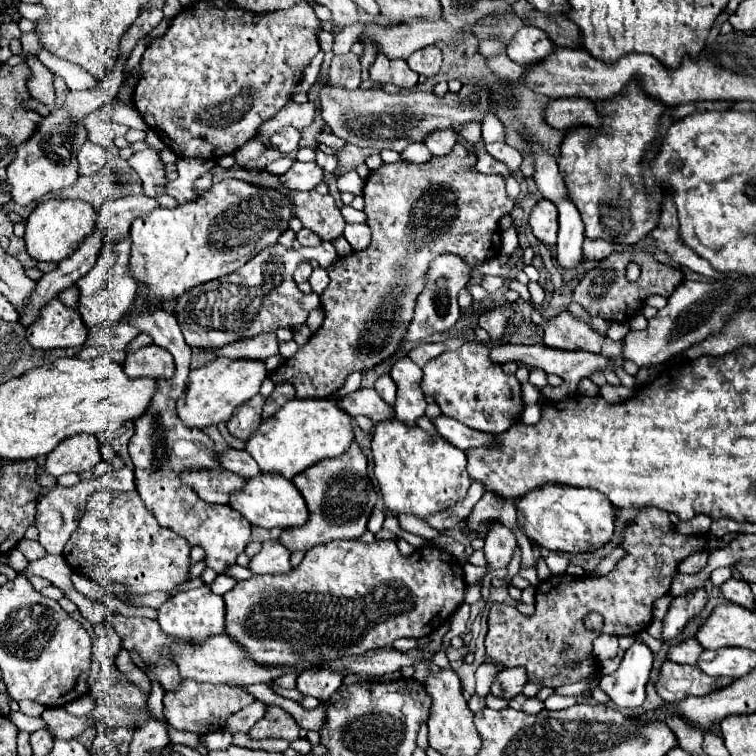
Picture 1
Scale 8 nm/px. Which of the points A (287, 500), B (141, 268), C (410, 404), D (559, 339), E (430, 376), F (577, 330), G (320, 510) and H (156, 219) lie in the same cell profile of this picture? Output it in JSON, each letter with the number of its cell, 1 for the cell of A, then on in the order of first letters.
{"A":1,"B":2,"C":3,"D":4,"E":5,"F":4,"G":6,"H":2}

